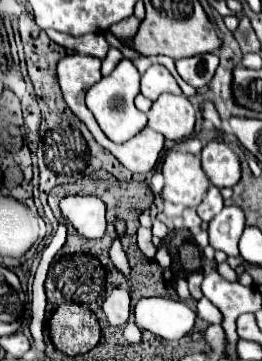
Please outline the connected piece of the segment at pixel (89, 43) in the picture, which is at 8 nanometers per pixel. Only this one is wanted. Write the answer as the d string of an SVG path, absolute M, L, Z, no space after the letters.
M46 29L46 35L54 43L58 43L58 45L62 45L66 49L72 49L76 53L88 53L88 55L100 57L100 59L104 59L104 55L106 55L106 51L110 47L102 33L88 33L88 35L82 35L82 37L72 37L72 35L66 35L66 33L60 33L60 31Z

